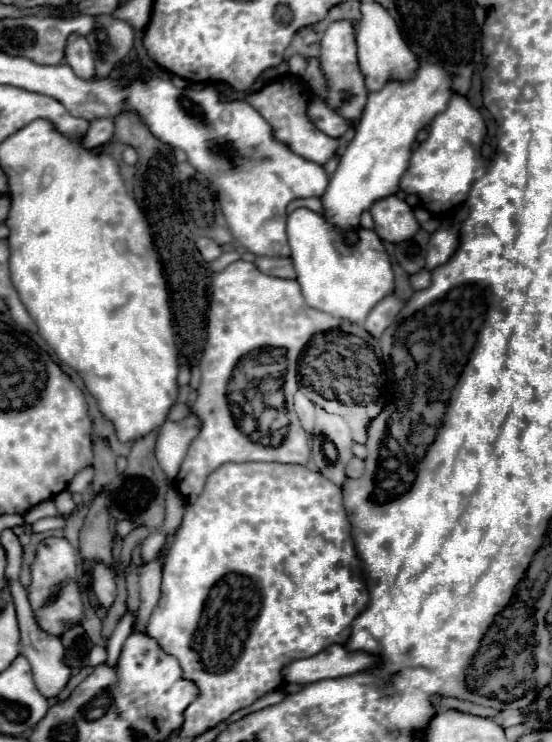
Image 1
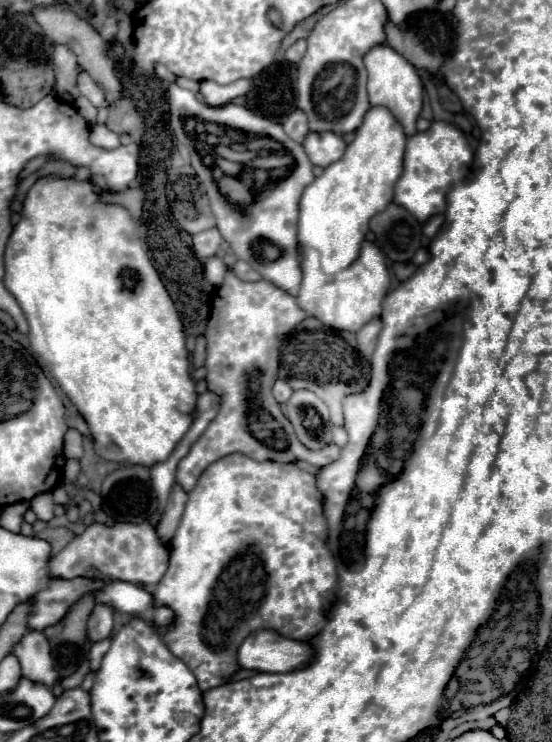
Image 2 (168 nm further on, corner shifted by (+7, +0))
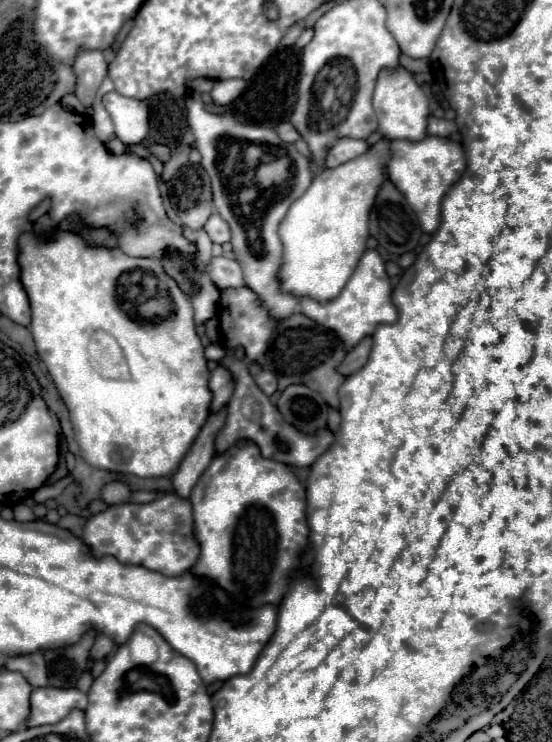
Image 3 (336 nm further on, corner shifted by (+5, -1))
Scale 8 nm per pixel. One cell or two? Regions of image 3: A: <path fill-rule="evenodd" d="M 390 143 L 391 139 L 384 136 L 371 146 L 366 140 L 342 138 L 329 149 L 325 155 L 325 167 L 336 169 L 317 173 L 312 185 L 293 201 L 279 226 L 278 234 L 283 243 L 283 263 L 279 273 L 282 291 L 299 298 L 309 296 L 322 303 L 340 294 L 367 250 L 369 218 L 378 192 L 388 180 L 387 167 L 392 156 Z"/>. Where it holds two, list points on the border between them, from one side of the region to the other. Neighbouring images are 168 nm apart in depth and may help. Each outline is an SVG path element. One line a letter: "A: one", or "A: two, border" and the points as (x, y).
A: two, border (368, 145), (363, 153), (335, 167)

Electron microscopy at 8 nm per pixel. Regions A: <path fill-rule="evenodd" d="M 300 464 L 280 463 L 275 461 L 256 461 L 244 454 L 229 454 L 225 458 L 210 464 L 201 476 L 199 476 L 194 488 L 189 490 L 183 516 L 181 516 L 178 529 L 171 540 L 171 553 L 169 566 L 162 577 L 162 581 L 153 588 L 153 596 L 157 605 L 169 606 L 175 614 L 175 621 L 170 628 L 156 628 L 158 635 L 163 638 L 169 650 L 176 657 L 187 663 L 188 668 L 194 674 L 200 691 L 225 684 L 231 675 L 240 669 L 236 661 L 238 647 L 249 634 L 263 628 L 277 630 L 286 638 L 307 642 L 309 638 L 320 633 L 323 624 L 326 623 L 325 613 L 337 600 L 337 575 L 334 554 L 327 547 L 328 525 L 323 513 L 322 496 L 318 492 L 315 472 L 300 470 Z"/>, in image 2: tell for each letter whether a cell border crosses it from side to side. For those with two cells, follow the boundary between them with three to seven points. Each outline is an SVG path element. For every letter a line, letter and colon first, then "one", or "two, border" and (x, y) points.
A: one

